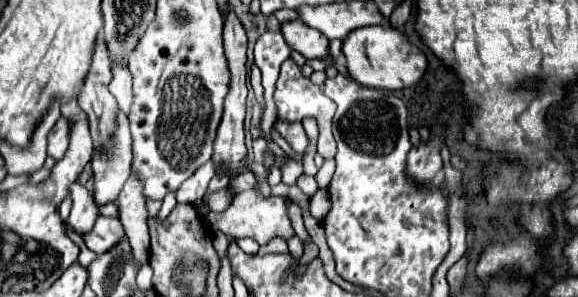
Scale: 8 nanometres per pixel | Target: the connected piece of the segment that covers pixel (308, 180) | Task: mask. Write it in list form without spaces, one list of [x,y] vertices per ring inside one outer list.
[[[300,176],[298,182],[296,182],[296,186],[300,186],[300,190],[302,190],[308,198],[312,198],[312,196],[316,194],[316,190],[318,190],[314,176]]]

